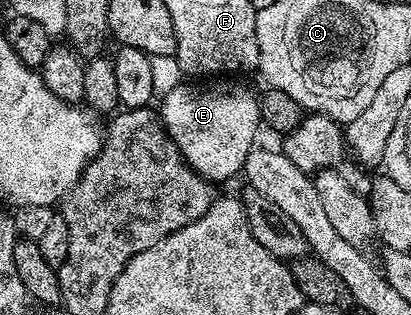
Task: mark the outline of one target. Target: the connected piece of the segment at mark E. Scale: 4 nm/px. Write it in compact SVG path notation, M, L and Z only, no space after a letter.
M222 80L219 86L210 86L205 90L202 86L187 86L187 84L178 85L173 88L172 91L167 94L161 95L160 102L162 102L162 110L160 109L160 121L166 128L166 134L171 138L176 144L176 148L182 153L182 158L188 163L194 171L202 178L207 178L210 182L215 184L221 184L221 182L226 182L229 180L233 174L241 175L243 173L244 167L246 165L246 157L249 156L251 150L255 149L256 142L254 142L254 137L258 134L258 126L260 130L260 123L262 122L262 107L260 105L259 95L253 94L246 86L241 86L241 81L238 80Z

